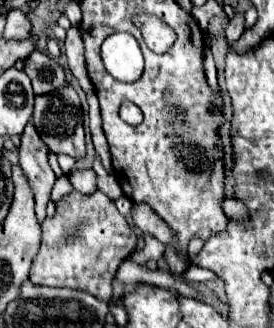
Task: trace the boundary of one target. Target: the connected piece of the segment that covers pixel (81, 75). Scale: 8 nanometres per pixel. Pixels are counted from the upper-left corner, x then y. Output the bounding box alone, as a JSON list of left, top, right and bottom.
[66,26,92,92]

